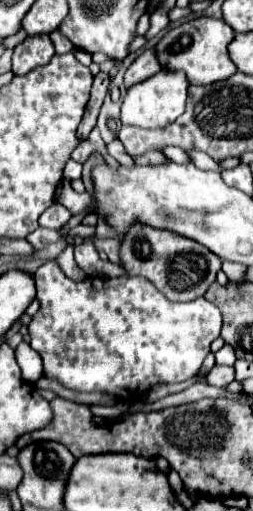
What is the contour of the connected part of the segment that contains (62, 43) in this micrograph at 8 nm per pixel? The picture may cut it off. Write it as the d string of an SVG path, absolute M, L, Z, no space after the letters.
M59 30L51 32L49 36L51 36L51 40L53 40L53 44L55 44L55 50L57 50L59 54L63 54L63 52L71 52L71 50L75 48L75 46L71 46L71 40L65 38Z

